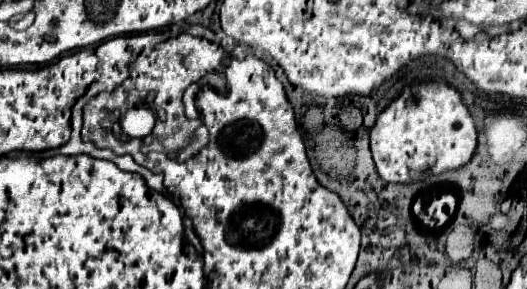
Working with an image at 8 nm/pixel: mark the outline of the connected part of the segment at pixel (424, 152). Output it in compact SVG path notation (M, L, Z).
M424 81L406 85L400 95L378 115L374 127L370 129L370 149L376 163L376 171L388 183L410 183L418 181L426 175L438 175L442 171L460 169L466 165L476 149L476 125L462 103L462 95L450 87L448 83L440 81Z

